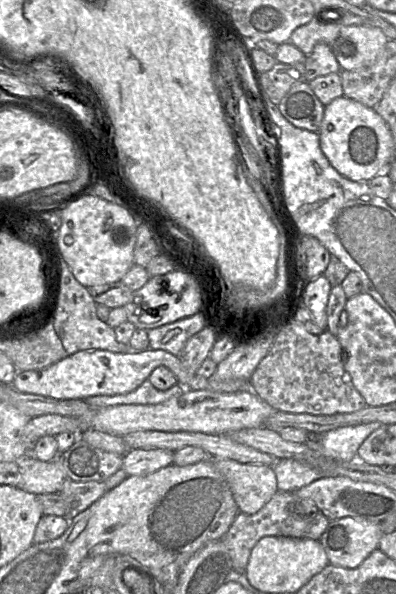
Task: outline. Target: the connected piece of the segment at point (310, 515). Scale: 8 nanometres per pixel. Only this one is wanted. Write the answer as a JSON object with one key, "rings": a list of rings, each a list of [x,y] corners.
{"rings":[[[278,490],[257,513],[249,515],[240,511],[221,540],[231,556],[233,570],[246,574],[252,549],[262,538],[267,536],[284,536],[319,540],[329,523],[329,518],[312,500],[300,498],[294,492]]]}

